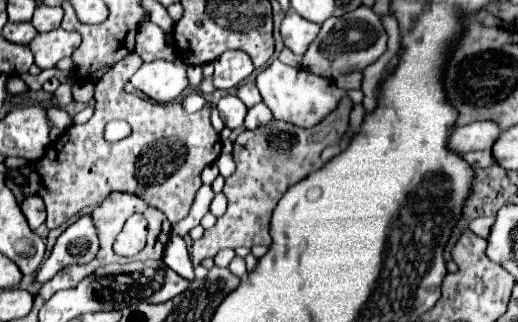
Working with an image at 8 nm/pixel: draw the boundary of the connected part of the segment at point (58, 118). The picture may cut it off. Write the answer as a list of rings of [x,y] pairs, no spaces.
[[[50,108],[47,111],[47,117],[60,131],[66,130],[73,124],[72,117],[59,108]]]

